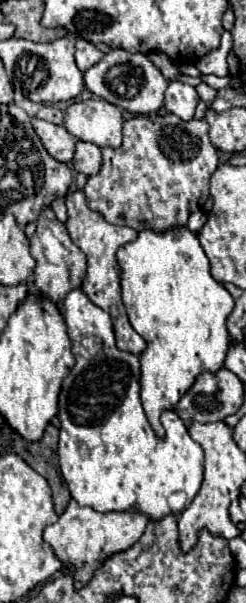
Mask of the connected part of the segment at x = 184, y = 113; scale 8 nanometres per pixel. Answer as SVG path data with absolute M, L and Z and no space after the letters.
M174 80L168 84L166 96L164 96L164 108L172 114L176 114L180 120L190 122L194 118L194 110L198 106L198 92L194 86L184 84L180 80Z

